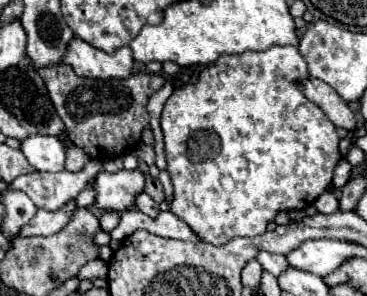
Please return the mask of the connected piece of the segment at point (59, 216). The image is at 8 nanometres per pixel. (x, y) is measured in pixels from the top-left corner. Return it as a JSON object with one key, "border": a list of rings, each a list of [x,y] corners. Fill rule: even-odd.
{"border":[[[74,201],[68,203],[68,207],[62,207],[62,209],[56,211],[56,213],[38,209],[38,213],[30,219],[30,223],[20,229],[18,237],[54,235],[56,231],[60,231],[60,227],[64,227],[64,223],[68,223],[68,215],[72,215],[74,209],[76,209],[76,203],[74,203]]]}

